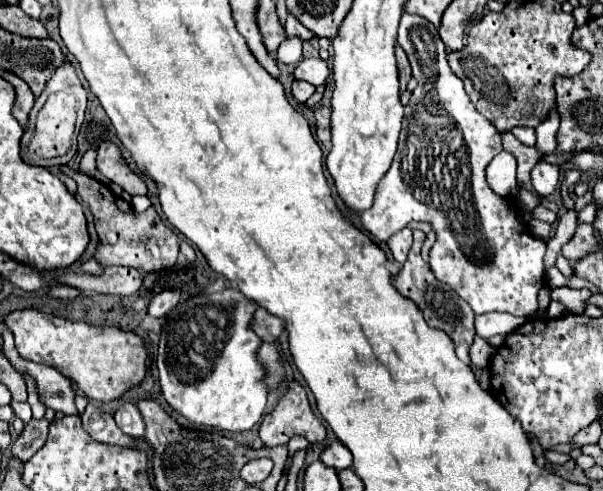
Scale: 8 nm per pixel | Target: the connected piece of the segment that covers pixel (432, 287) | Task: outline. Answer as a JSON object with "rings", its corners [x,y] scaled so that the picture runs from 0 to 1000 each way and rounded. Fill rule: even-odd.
{"rings":[[[685,468],[685,501],[682,501],[682,513],[678,513],[678,525],[675,534],[668,538],[665,554],[658,558],[658,566],[652,570],[655,587],[682,607],[701,635],[705,644],[705,656],[718,668],[728,668],[735,676],[741,676],[741,684],[755,697],[755,713],[758,713],[758,729],[765,729],[765,737],[771,741],[781,741],[778,733],[778,709],[784,705],[784,688],[788,688],[788,664],[784,664],[784,631],[778,627],[778,619],[771,619],[771,611],[765,611],[751,591],[741,587],[741,578],[731,578],[708,534],[698,530],[698,501],[705,493],[705,473],[701,468]]]}

